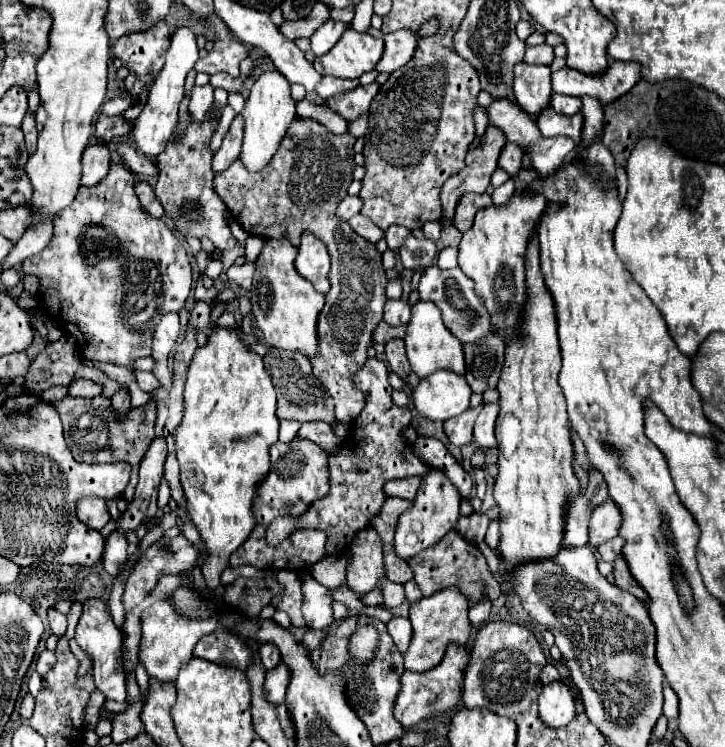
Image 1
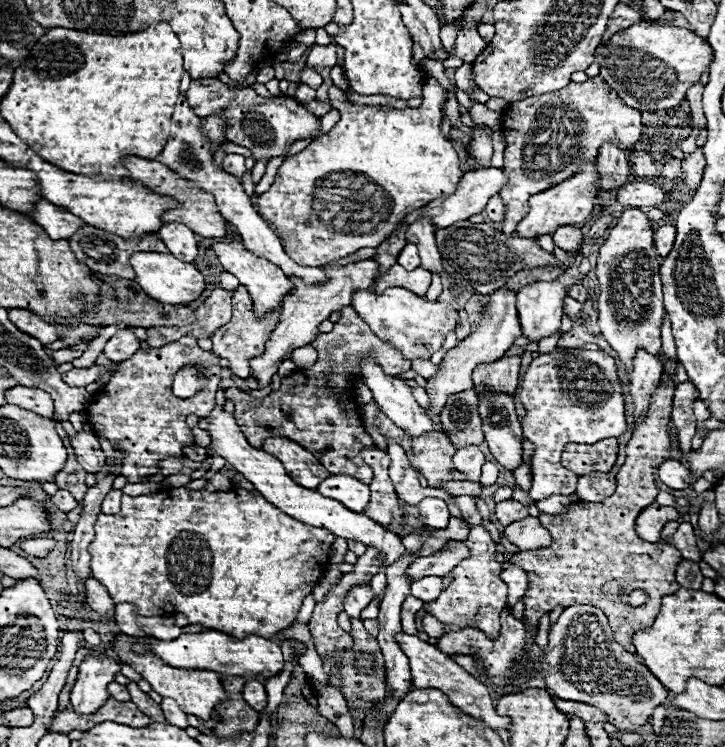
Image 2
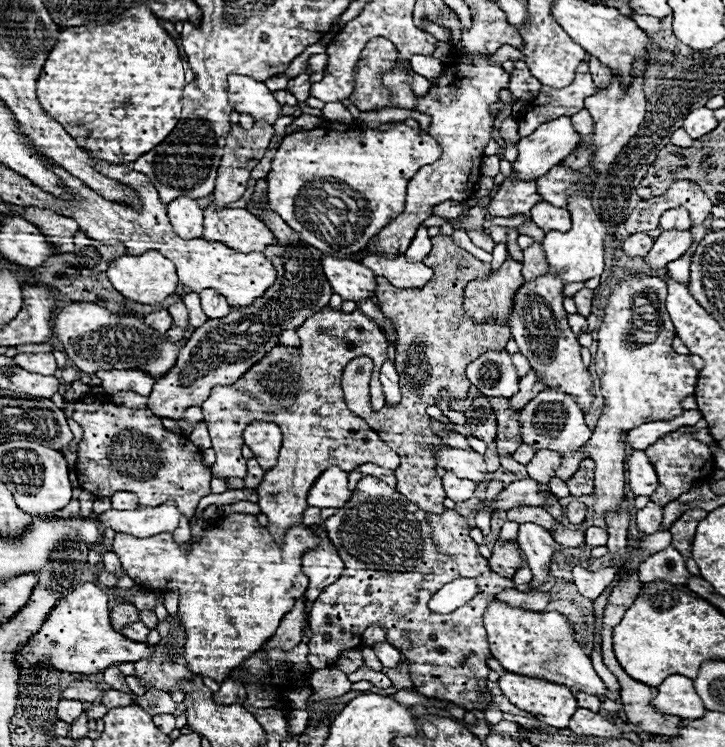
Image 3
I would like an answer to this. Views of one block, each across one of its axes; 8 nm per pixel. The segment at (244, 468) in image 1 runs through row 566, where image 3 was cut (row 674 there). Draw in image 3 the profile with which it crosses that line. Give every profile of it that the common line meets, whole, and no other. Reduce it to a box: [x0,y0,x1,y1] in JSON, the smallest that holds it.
[112,514,318,684]

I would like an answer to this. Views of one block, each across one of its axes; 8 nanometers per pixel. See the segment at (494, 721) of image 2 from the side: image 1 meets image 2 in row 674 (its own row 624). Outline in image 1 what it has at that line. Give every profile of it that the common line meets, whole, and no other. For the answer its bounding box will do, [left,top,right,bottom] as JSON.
[404,586,472,672]

